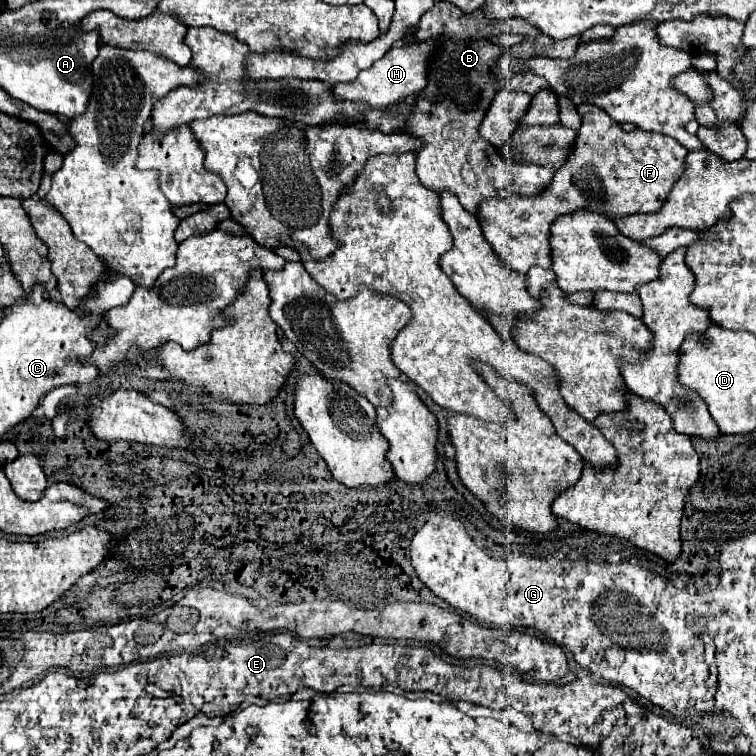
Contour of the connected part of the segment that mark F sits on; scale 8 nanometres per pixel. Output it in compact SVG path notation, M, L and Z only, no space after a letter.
M593 104L577 106L583 124L577 132L571 158L557 170L549 188L539 196L489 198L481 206L481 226L495 254L517 272L531 266L551 268L551 224L561 214L593 210L609 220L637 213L654 213L685 172L687 150L671 136L659 132L625 132L605 110Z

